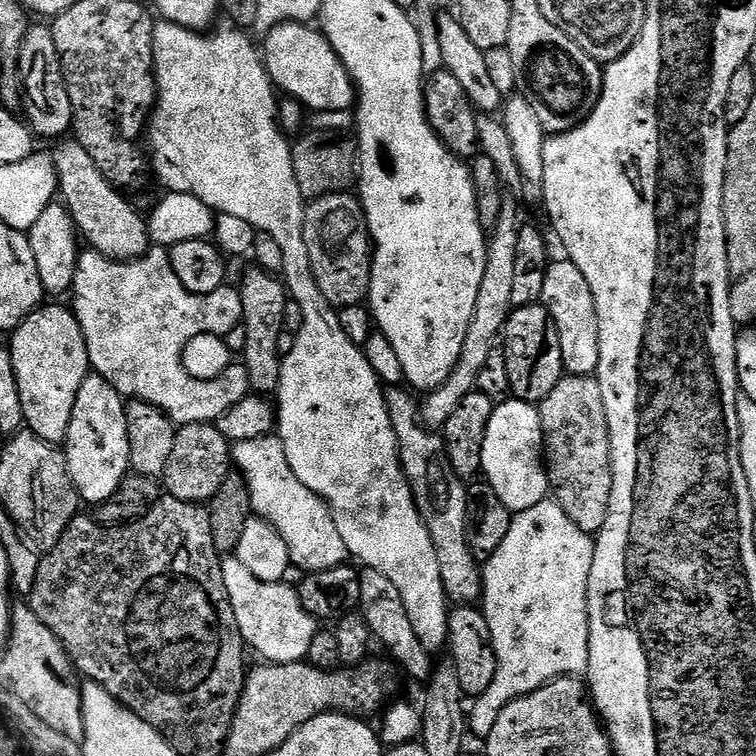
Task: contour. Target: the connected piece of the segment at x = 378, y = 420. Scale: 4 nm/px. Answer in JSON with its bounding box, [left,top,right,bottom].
[146,23,450,653]

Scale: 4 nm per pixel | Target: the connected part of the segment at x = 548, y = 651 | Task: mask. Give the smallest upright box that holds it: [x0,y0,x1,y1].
[466,499,595,738]

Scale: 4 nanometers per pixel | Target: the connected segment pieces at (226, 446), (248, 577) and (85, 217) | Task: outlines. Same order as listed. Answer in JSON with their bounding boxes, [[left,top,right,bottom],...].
[[162,423,230,505],[221,556,318,664],[55,138,150,260]]

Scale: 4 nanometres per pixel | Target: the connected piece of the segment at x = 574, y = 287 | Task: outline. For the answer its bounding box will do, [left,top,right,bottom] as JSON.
[541,258,600,376]

